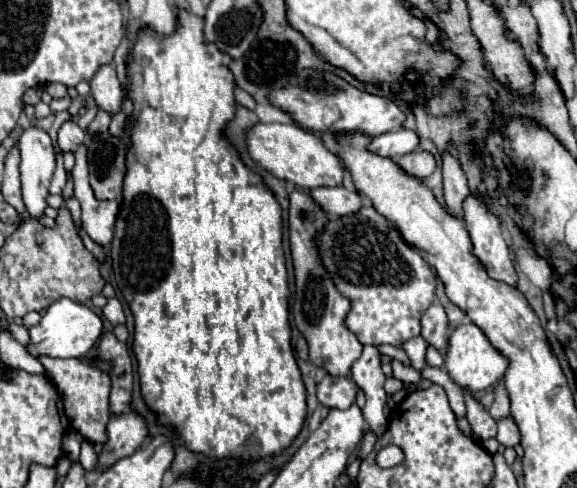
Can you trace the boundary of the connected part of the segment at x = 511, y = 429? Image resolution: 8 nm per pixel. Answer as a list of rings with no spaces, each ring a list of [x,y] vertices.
[[[511,416],[497,420],[497,442],[503,446],[519,444],[519,428]]]

